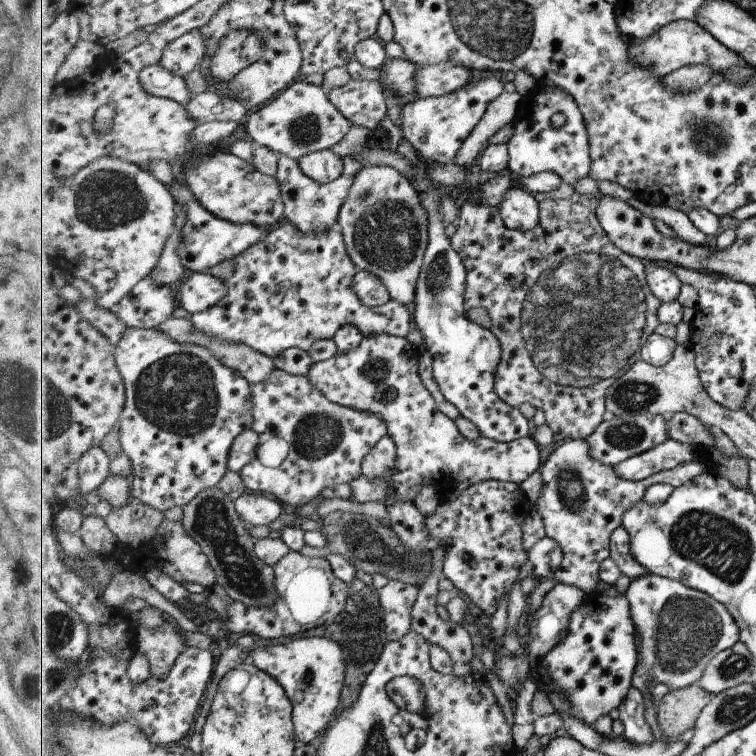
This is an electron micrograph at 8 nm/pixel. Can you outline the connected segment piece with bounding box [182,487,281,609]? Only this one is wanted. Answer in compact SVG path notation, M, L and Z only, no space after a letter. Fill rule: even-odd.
M215 487L203 490L183 508L182 522L187 532L206 551L218 576L218 584L235 601L239 600L255 608L273 608L281 600L276 589L275 569L256 554L256 541L249 536L246 524L237 512L235 501L226 492Z

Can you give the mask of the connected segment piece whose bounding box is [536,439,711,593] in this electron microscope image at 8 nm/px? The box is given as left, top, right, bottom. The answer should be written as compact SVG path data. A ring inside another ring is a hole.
M586 439L566 440L550 454L540 470L544 484L536 502L548 536L557 540L564 550L562 566L553 578L578 586L586 593L595 590L601 582L601 562L610 558L610 538L622 525L626 512L644 500L647 489L657 483L671 484L676 489L709 469L711 466L706 461L691 460L645 480L628 481L612 466L593 457Z

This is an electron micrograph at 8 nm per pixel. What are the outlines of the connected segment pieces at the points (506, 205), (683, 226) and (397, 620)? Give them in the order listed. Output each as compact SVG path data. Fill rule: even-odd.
M511 188L500 205L500 214L513 230L533 230L540 223L540 202L523 188Z
M639 198L627 201L653 220L662 220L672 228L677 237L696 245L707 245L707 235L693 224L690 216L685 211L667 205L653 205Z
M389 579L380 589L380 601L385 609L388 640L401 640L412 630L412 610L417 602L417 586L399 579Z

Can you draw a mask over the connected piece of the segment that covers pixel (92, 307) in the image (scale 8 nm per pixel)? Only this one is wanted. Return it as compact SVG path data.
M81 299L75 307L87 322L97 327L117 348L128 326L114 311L102 309L89 299Z

